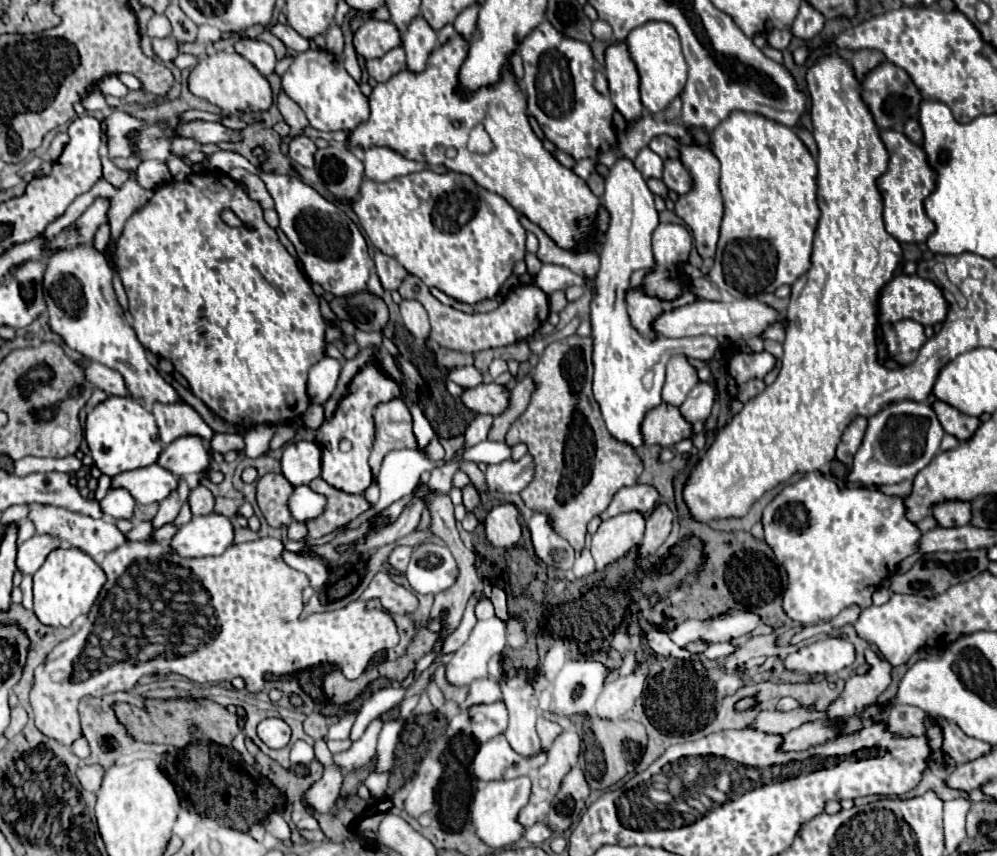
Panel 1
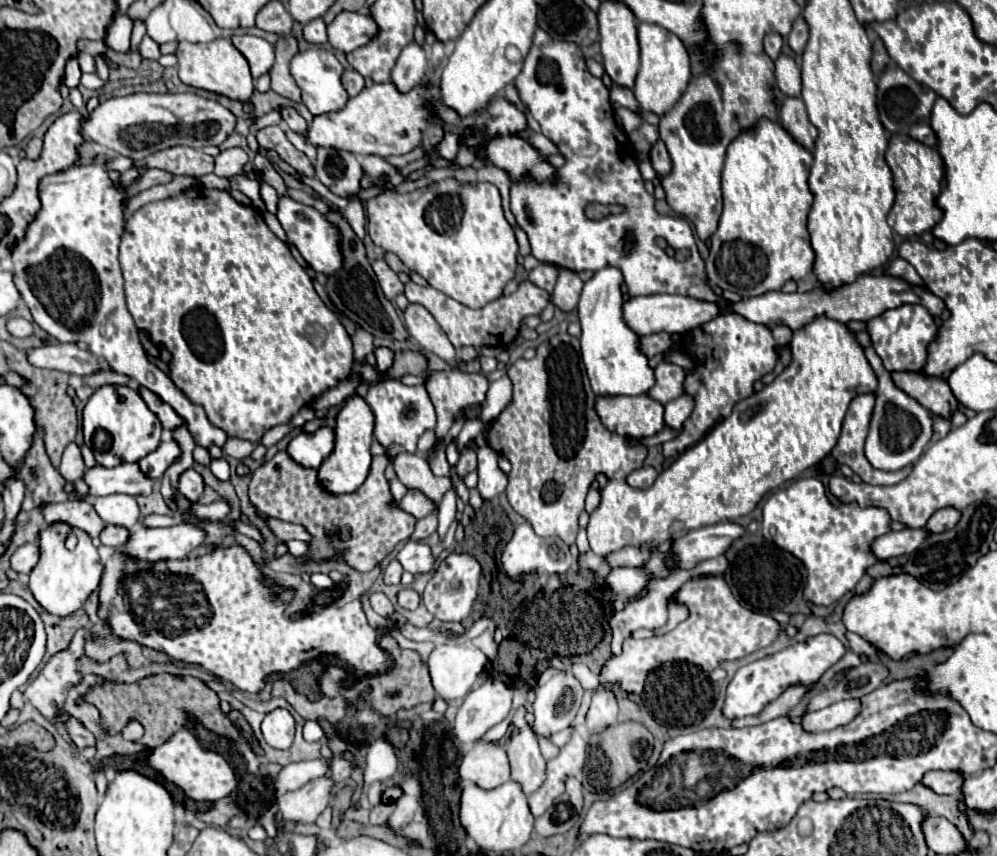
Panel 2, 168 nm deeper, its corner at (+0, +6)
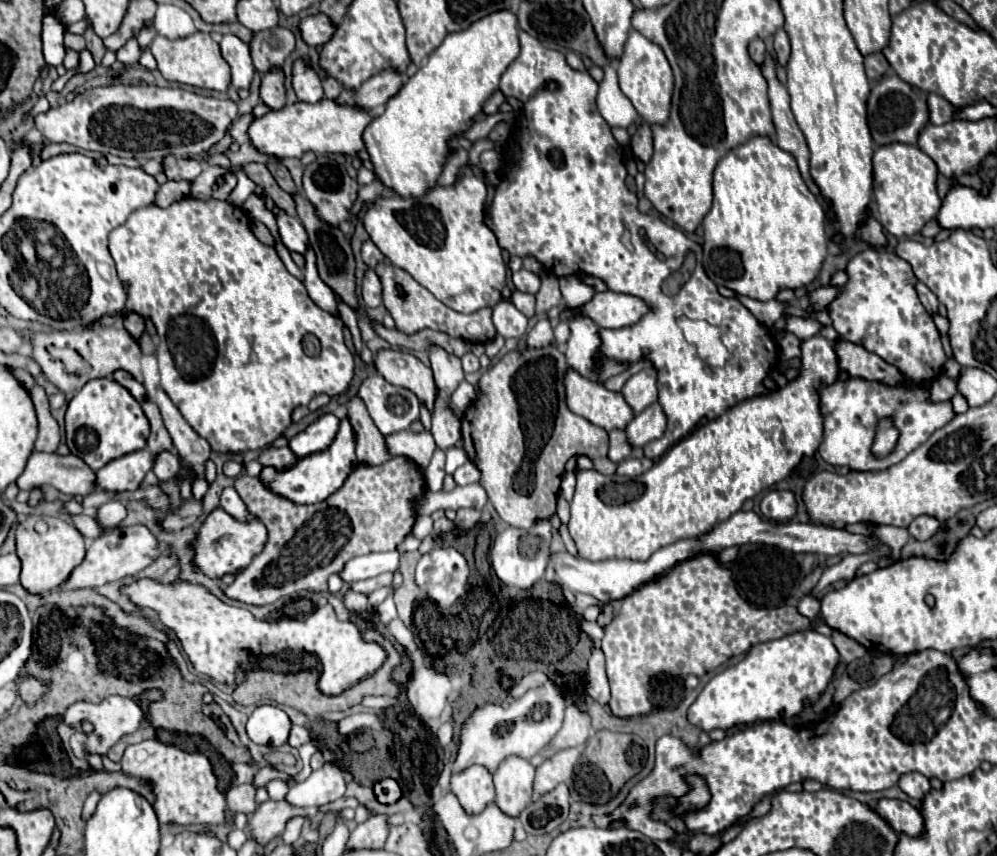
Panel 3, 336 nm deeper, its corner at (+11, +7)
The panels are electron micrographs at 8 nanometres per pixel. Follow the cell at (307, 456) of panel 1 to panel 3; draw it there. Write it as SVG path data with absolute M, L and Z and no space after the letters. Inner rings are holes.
M325 413L323 417L319 417L315 423L311 423L305 431L297 433L289 441L291 451L297 457L305 457L305 455L327 449L339 431L339 423L341 423L341 419L337 415Z

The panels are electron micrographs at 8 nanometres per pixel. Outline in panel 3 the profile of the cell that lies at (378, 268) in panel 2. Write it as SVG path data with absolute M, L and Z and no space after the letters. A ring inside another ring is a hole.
M373 269L365 271L363 279L363 301L367 307L379 307L381 305L381 281L375 275Z

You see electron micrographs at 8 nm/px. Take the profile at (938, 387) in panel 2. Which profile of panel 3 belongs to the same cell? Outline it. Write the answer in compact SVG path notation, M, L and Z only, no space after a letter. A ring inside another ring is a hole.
M837 339L833 343L833 349L837 353L839 369L849 373L851 377L863 377L863 379L881 381L887 385L895 385L903 381L901 373L893 365L885 363L881 357L877 357L875 353L867 351L861 345L855 345L845 339Z

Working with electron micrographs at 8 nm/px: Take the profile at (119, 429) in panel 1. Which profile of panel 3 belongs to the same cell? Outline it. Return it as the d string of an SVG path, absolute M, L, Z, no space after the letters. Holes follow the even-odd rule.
M91 379L75 393L65 413L65 443L73 455L83 459L93 471L127 453L145 449L149 437L147 417L139 401L115 379Z

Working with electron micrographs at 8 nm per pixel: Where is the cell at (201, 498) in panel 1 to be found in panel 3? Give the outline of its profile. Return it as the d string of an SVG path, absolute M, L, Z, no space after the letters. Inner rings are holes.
M161 451L155 455L153 459L153 473L161 479L161 481L171 481L177 477L179 473L179 459L173 451Z

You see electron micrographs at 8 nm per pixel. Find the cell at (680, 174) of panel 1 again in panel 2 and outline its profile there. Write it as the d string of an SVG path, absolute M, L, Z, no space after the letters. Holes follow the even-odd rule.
M658 140L658 142L652 146L652 150L650 150L650 162L652 162L654 170L656 170L660 176L670 174L670 170L672 170L672 158L670 158L668 148L666 148L666 144L664 144L662 140Z

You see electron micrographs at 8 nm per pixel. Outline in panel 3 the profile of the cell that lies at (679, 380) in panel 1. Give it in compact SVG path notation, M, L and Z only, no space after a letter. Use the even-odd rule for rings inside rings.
M643 369L635 375L631 375L623 389L621 395L625 397L627 405L635 415L639 415L647 405L657 401L657 375L655 369Z

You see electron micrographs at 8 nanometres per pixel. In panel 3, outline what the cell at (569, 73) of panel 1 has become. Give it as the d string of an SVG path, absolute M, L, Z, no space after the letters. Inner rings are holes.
M519 31L519 45L521 45L521 53L503 73L499 89L507 97L515 97L515 99L523 101L523 111L519 115L515 131L511 133L511 139L515 145L511 151L511 157L507 157L507 163L503 163L503 167L499 169L501 183L495 187L493 201L485 211L485 225L495 233L501 249L505 249L517 257L535 257L555 277L587 273L587 275L603 279L609 289L639 297L647 303L649 313L645 313L635 325L629 325L623 329L599 329L601 347L599 347L599 357L597 357L595 365L601 367L607 359L631 365L643 357L653 363L653 367L657 369L657 393L659 393L657 403L661 405L661 409L667 417L667 429L665 429L663 437L647 443L643 447L643 451L645 451L645 457L659 459L669 447L673 447L677 441L687 437L691 433L691 429L701 419L717 419L727 409L735 407L737 403L741 403L745 399L771 393L763 385L763 379L769 375L769 371L779 361L777 343L775 343L773 335L765 329L765 325L761 325L751 315L751 311L739 303L739 299L723 297L717 291L717 285L707 277L707 273L703 269L701 245L687 239L681 229L667 225L659 217L639 213L637 195L625 187L627 171L623 165L621 145L613 139L607 121L601 117L601 113L597 111L597 105L595 105L595 97L597 97L597 89L599 89L597 81L587 71L571 69L563 57L563 53L543 47L529 33ZM547 79L557 81L559 89L545 91L543 83ZM623 229L629 229L635 251L629 251L621 243L619 237L621 237ZM639 229L645 229L649 241L659 251L663 249L665 261L661 261L655 253L649 251L649 247L643 243L643 239L639 235ZM687 251L693 251L697 255L697 267L691 273L689 281L681 287L681 291L673 297L667 297L661 291L661 283L673 271L677 271L681 267ZM679 315L687 315L689 319L705 319L713 325L727 327L725 347L731 351L733 357L727 361L727 365L723 369L709 367L703 359L697 357L697 349L685 341L683 331L677 325Z

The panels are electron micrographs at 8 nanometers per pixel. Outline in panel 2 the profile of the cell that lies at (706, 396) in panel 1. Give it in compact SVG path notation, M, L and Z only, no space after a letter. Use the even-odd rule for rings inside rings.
M684 394L684 396L668 402L664 408L666 408L666 412L664 412L666 414L666 424L678 430L678 428L684 426L684 422L690 418L690 414L694 410L694 396Z

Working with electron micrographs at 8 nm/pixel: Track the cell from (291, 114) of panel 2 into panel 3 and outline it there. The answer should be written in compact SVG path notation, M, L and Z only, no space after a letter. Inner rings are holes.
M273 67L261 77L261 101L269 109L281 109L285 105L285 75L281 67Z

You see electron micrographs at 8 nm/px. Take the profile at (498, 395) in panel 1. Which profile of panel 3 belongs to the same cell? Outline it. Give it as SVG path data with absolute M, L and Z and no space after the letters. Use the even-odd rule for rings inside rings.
M381 349L377 351L373 363L377 373L385 381L389 381L391 385L401 385L405 389L411 389L429 409L433 409L435 401L433 373L415 355L405 351Z

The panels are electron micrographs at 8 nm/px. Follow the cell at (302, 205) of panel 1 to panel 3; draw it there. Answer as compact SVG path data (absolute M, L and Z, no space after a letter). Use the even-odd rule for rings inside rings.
M281 211L277 215L277 227L279 227L281 241L289 251L305 253L309 239L307 239L307 231L303 229L303 223L297 217L289 217L287 213Z

